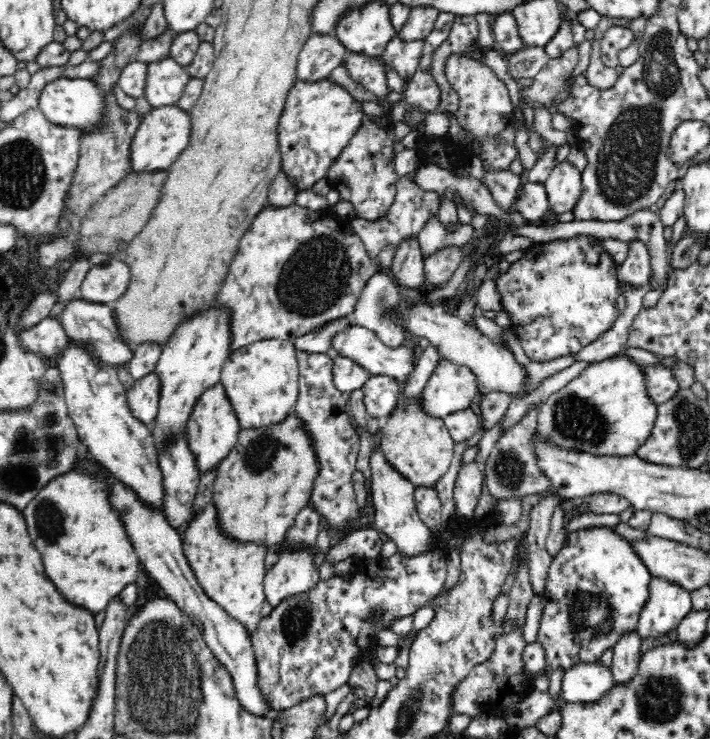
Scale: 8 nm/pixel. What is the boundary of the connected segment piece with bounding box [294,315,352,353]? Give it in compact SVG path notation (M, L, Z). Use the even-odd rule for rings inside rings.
M352 315L335 318L330 322L324 323L317 331L295 338L296 350L300 349L319 353L328 352L328 348L332 347L336 334L344 332L346 328L350 328L350 322L352 321L350 317Z

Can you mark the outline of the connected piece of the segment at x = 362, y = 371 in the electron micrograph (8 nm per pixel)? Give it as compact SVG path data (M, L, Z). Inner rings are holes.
M340 354L334 358L333 371L334 384L343 393L351 393L353 390L362 388L372 375L369 370L360 366L360 363Z

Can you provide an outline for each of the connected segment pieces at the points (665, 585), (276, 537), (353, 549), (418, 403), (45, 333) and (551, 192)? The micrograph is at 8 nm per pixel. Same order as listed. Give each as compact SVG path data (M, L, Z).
M652 576L648 598L639 614L638 633L642 638L665 636L692 610L691 591L664 576Z
M295 410L278 424L241 429L238 442L219 464L213 491L224 531L240 540L283 544L296 515L311 502L320 470L319 450Z
M374 526L358 527L328 550L326 562L340 562L357 555L366 558L381 556L384 534Z
M422 394L416 397L402 395L397 407L382 422L381 450L388 463L415 486L435 487L438 480L448 472L454 456L455 441L443 418L427 411Z
M60 316L46 317L23 331L23 343L42 356L59 359L72 343Z
M567 158L556 164L544 183L548 193L550 215L570 212L582 190L580 169Z

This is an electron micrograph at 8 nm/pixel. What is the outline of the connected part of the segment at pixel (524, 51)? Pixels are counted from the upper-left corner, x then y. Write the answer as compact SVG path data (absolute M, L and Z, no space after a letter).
M524 46L520 50L508 53L507 58L507 70L514 79L534 79L551 59L543 46Z

